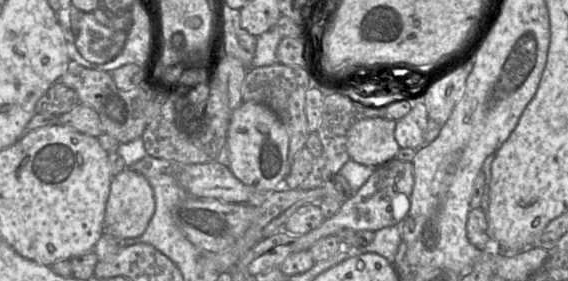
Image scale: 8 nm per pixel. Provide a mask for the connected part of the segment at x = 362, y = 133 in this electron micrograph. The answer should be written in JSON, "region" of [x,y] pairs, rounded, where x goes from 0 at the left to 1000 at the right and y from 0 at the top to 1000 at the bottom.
{"region":[[[657,416],[623,438],[611,470],[609,527],[616,562],[653,594],[697,562],[706,527],[694,488],[697,434]]]}

